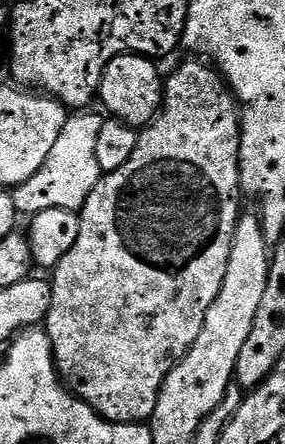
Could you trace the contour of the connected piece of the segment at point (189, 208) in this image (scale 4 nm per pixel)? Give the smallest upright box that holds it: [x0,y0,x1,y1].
[45,59,241,425]

